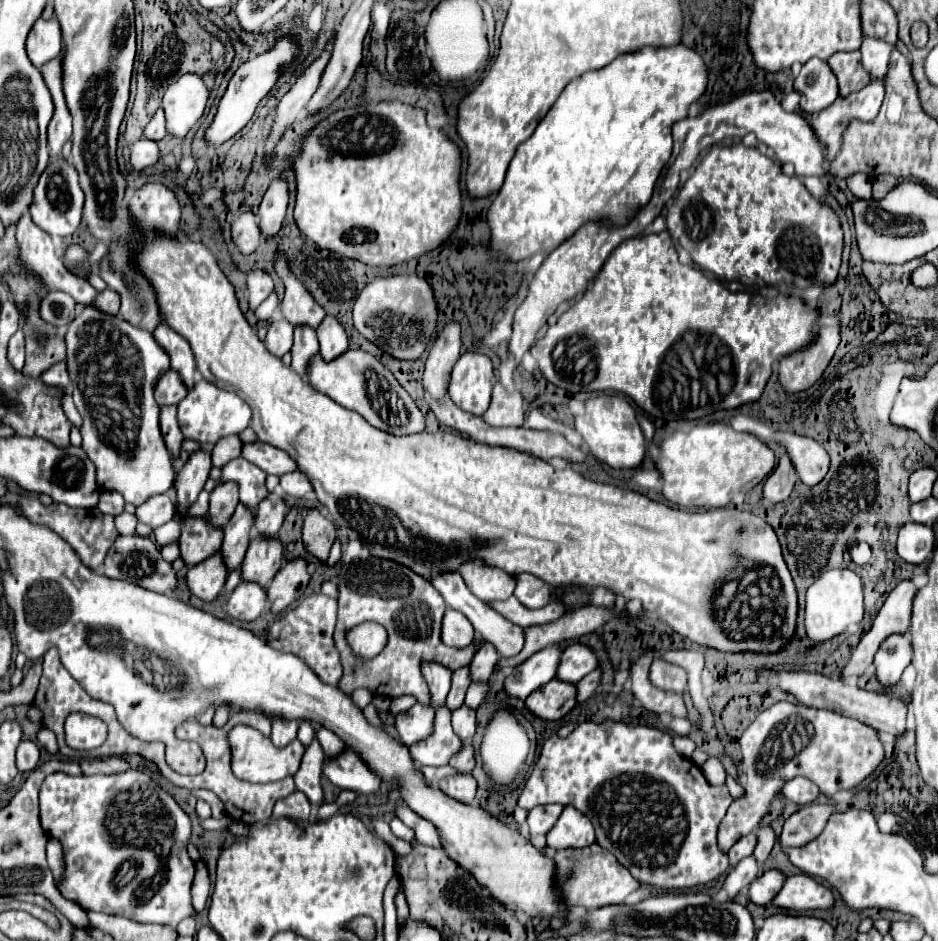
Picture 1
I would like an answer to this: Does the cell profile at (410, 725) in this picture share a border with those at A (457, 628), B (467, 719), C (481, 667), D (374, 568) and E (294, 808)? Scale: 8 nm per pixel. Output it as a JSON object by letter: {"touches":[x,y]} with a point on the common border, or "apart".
{"A":"apart","B":"apart","C":"apart","D":{"touches":[423,704]},"E":"apart"}

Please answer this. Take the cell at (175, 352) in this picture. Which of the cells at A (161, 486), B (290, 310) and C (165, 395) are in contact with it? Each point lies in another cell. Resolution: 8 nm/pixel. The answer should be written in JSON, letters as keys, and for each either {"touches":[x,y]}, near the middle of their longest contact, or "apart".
{"A":{"touches":[162,348]},"B":"apart","C":{"touches":[180,377]}}

